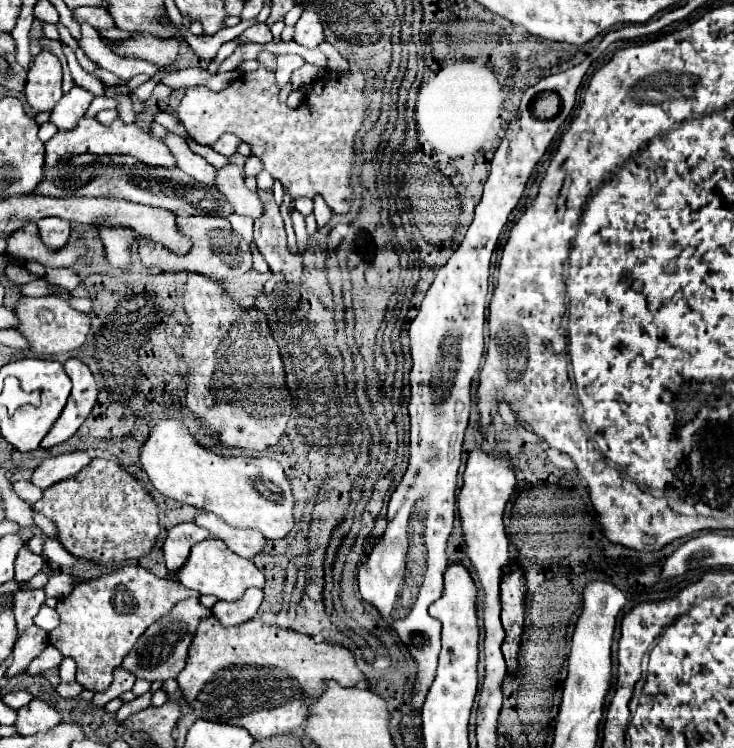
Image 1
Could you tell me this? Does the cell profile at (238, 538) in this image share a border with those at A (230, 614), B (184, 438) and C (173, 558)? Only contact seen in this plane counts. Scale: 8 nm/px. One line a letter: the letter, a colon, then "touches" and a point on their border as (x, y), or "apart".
A: apart
B: touches (233, 526)
C: touches (202, 527)

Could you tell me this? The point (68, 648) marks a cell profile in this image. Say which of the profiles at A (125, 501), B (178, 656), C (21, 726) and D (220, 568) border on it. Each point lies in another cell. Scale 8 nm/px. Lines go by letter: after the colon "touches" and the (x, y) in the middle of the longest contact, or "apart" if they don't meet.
A: touches (125, 563)
B: touches (174, 605)
C: apart
D: touches (184, 585)

